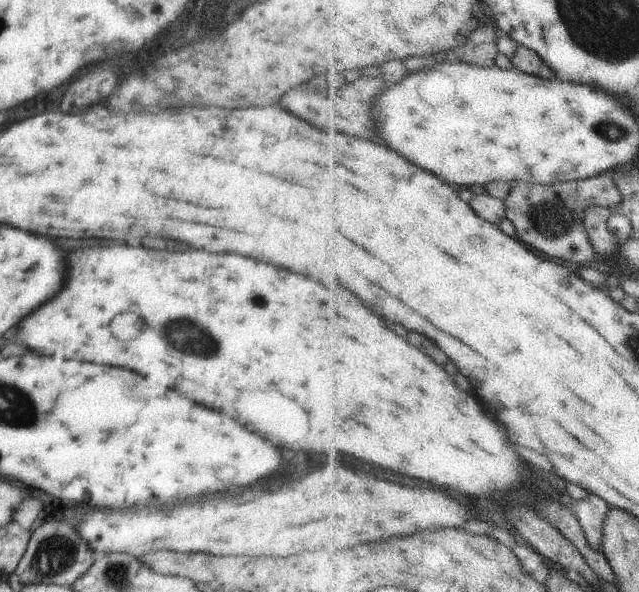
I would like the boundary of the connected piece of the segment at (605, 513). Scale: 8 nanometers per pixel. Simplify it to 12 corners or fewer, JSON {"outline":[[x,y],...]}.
{"outline":[[591,495],[577,507],[593,549],[603,550],[611,505]]}

